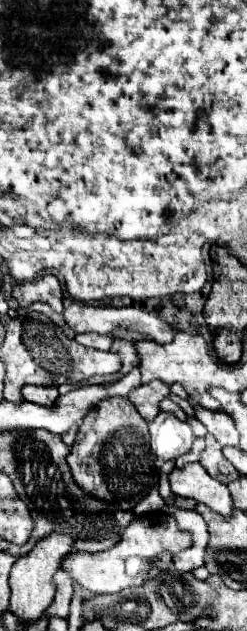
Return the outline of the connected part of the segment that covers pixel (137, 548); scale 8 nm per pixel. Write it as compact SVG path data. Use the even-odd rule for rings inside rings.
M155 515L155 517L137 517L137 521L131 521L131 525L125 529L121 543L117 543L113 549L101 551L101 553L87 553L87 551L73 551L65 557L61 563L61 569L69 573L69 577L81 585L83 589L91 593L119 593L127 587L143 585L149 577L153 565L151 559L157 553L169 551L179 553L191 545L191 537L187 531L181 531L171 515Z

